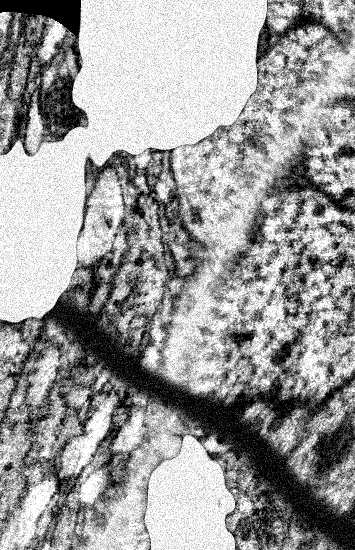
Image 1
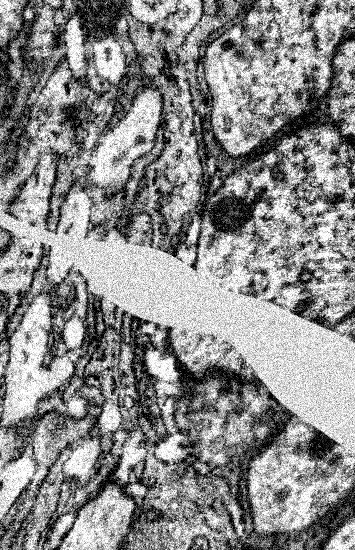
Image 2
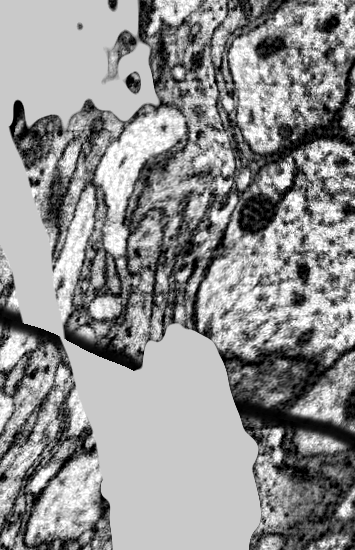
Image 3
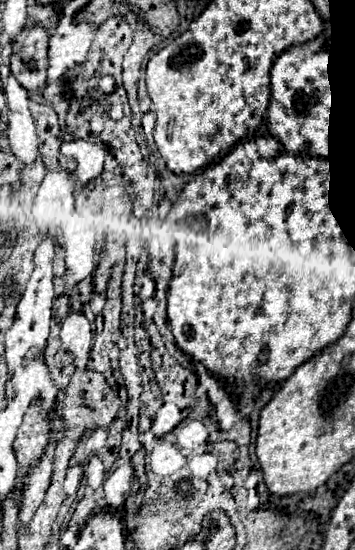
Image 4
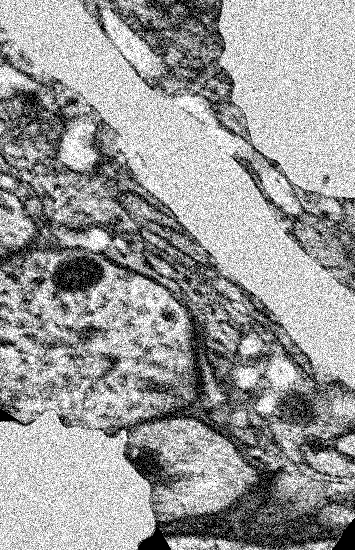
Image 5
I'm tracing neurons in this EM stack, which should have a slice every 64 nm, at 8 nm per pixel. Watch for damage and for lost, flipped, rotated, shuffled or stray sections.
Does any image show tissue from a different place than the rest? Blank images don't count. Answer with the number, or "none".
none

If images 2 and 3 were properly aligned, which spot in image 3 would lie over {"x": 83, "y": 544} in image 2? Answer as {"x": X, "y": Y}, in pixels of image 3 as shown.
{"x": 68, "y": 488}

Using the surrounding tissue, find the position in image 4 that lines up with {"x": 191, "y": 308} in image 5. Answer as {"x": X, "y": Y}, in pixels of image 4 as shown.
{"x": 170, "y": 346}

